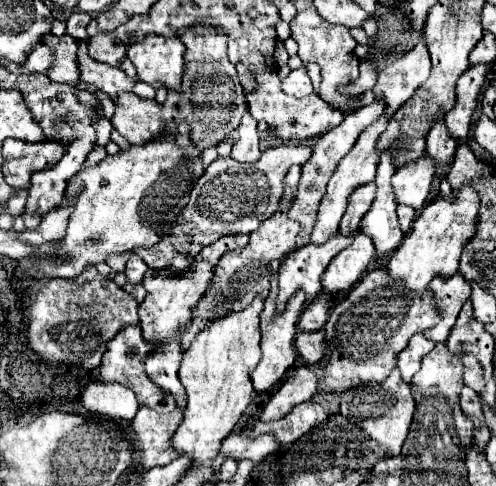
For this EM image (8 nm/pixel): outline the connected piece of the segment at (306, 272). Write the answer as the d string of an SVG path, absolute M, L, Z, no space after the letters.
M338 232L336 236L332 236L332 240L328 240L328 244L316 246L310 242L306 246L298 248L296 252L292 252L292 256L288 256L288 260L284 260L278 270L278 278L280 278L280 292L278 292L278 300L276 300L278 310L284 310L288 298L298 288L304 288L308 302L314 296L318 296L322 292L322 274L324 274L328 262L340 250L350 246L352 240L354 240L354 234L340 236L340 232Z

